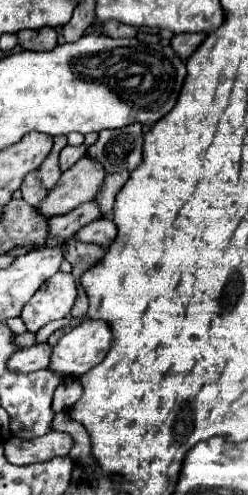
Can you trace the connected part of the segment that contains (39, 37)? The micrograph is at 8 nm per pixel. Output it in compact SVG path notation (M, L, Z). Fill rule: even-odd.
M53 28L21 30L21 32L17 32L17 42L25 50L45 52L45 50L53 50L57 46L57 34Z

